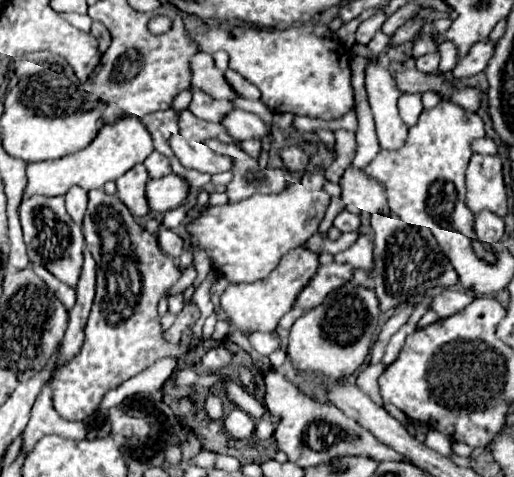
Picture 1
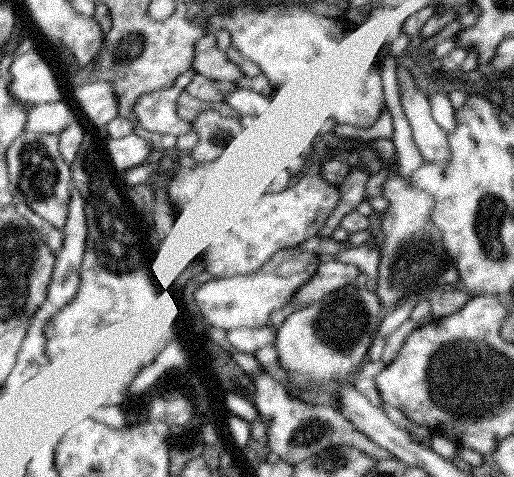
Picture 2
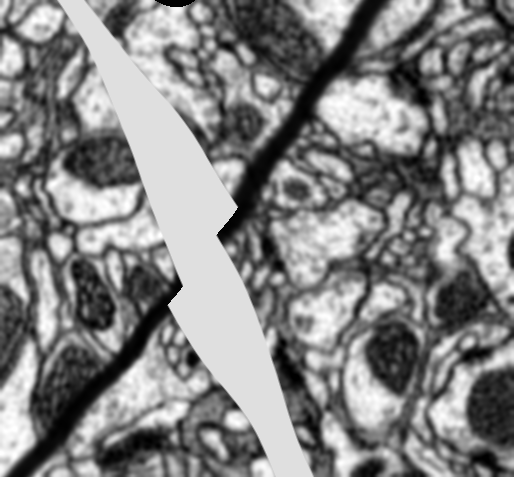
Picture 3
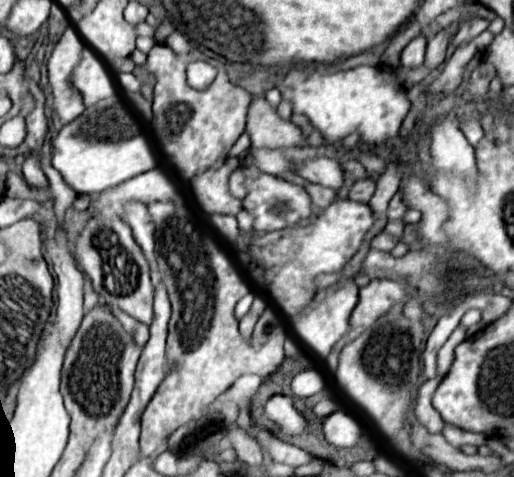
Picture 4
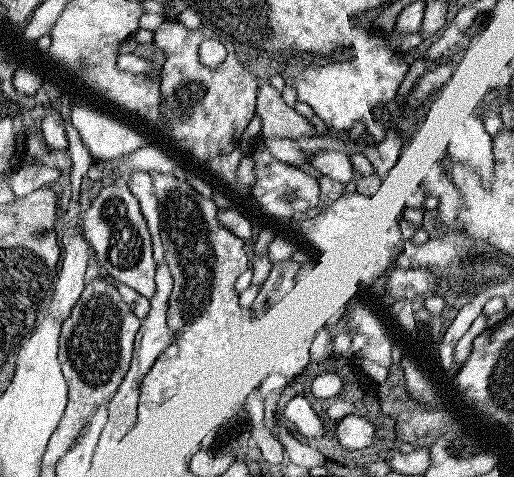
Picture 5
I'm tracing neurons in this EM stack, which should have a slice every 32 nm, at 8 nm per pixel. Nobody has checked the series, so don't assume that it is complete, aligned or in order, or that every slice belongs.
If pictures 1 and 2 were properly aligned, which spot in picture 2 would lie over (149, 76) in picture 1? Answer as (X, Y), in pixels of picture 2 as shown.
(149, 59)

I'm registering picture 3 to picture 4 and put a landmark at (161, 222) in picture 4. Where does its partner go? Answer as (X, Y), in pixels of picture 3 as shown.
(130, 269)

